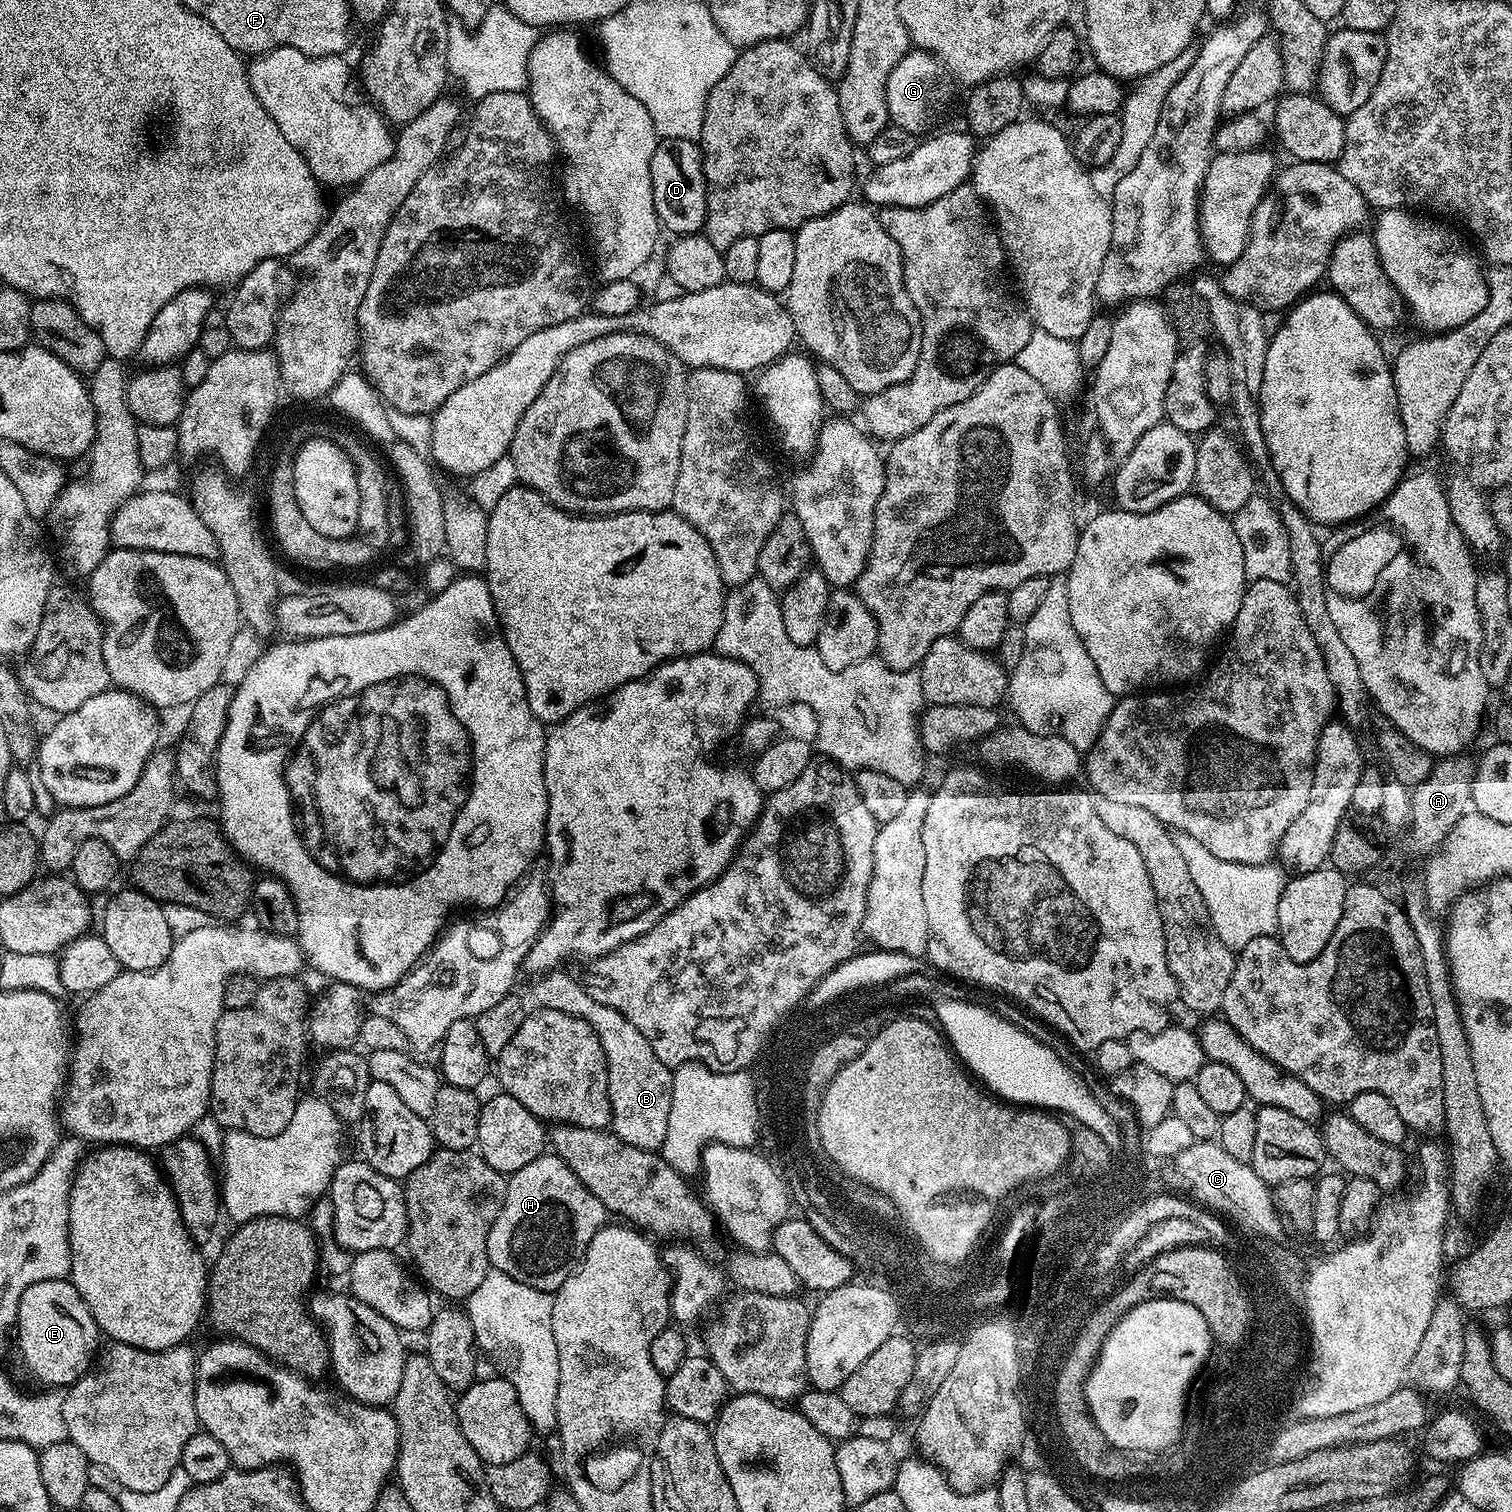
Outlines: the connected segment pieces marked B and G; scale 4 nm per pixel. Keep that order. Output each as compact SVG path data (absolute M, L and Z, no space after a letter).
M553 970L537 979L532 996L544 1008L561 1012L564 1016L581 1016L589 1024L591 1035L598 1038L602 1054L606 1058L608 1097L612 1107L611 1131L624 1144L638 1146L647 1152L663 1149L666 1138L666 1122L670 1122L670 1098L672 1097L672 1073L660 1061L658 1054L650 1050L650 1042L638 1034L633 1024L626 1022L618 1010L602 1006L589 994L579 979L565 970Z
M914 48L894 66L886 84L886 104L889 121L910 130L917 136L932 127L947 110L954 98L955 81L939 59L929 52Z

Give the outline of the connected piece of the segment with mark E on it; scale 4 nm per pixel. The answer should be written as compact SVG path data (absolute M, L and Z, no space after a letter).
M71 1279L46 1280L26 1286L26 1294L22 1294L16 1311L14 1344L20 1347L20 1356L29 1374L44 1386L71 1386L79 1380L93 1363L96 1339L101 1336Z

